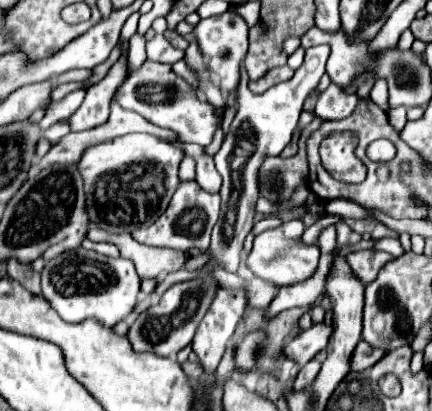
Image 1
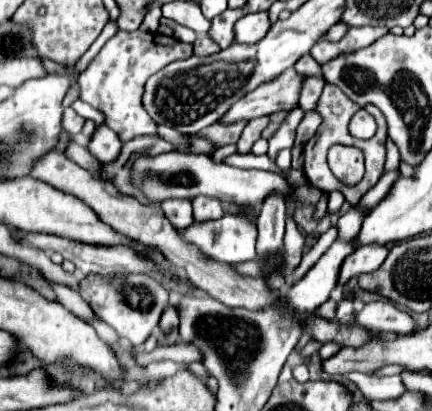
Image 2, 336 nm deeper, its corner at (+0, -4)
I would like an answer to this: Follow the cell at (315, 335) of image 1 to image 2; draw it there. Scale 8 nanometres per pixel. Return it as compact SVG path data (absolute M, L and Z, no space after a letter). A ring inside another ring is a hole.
M370 302L364 304L362 310L354 314L356 324L368 328L372 332L396 332L396 334L412 334L414 320L408 312L394 308L390 302Z

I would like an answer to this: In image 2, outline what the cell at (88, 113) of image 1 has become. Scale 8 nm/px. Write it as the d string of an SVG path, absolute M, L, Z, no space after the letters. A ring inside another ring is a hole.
M106 124L96 126L88 142L88 150L94 158L98 158L100 162L112 162L116 160L120 148L122 148L122 140L116 136L116 132L112 132Z

